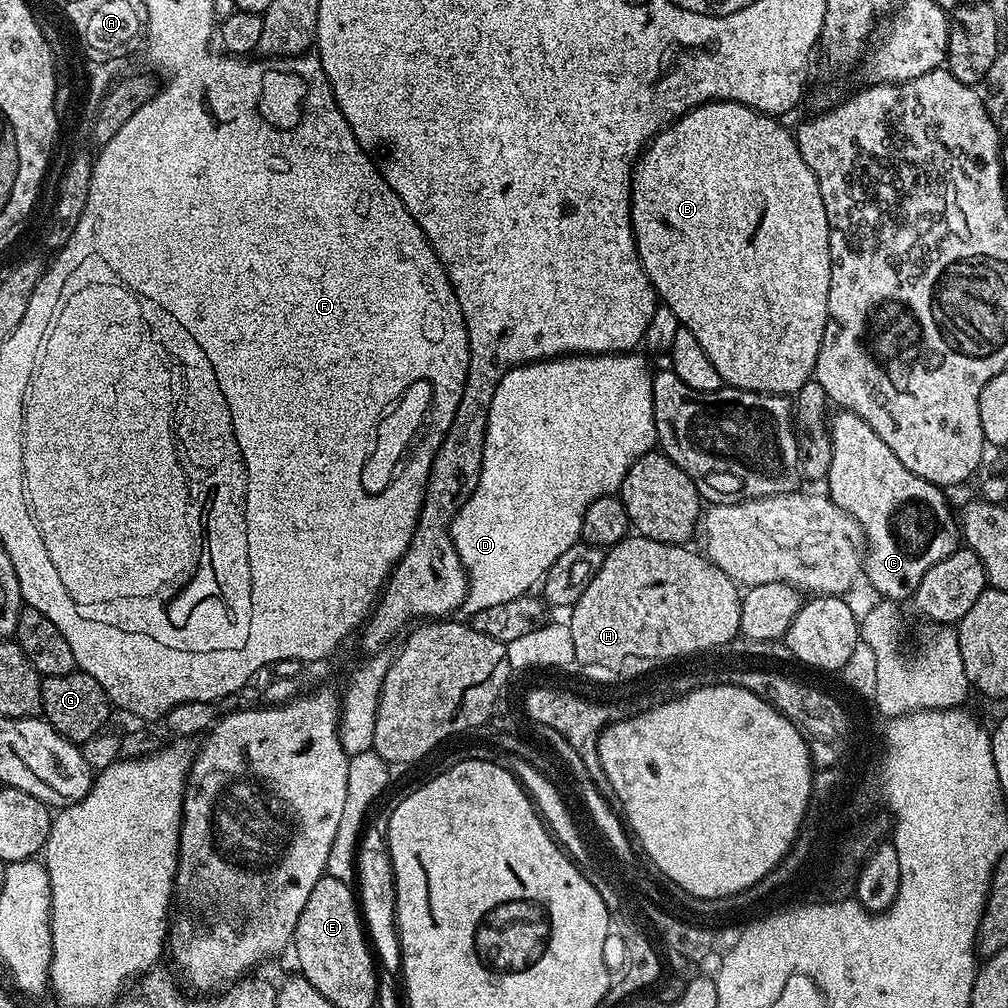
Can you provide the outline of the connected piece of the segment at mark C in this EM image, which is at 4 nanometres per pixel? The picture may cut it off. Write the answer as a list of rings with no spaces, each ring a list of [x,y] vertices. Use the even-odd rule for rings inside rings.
[[[840,410],[830,420],[828,433],[832,439],[832,461],[826,481],[827,495],[832,497],[839,508],[846,510],[846,514],[853,516],[858,526],[864,531],[866,551],[863,553],[864,567],[862,571],[868,576],[874,589],[880,592],[885,601],[901,602],[907,598],[915,597],[918,586],[922,582],[926,570],[951,552],[956,551],[961,543],[961,529],[958,527],[957,517],[952,514],[948,505],[945,489],[937,484],[926,482],[926,478],[918,478],[898,458],[894,458],[894,450],[858,418],[858,414],[847,410]]]

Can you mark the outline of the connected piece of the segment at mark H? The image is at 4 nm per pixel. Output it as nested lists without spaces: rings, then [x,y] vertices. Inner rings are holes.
[[[629,534],[623,540],[619,540],[617,544],[611,545],[604,553],[601,568],[590,578],[589,585],[583,590],[576,604],[571,607],[570,615],[572,617],[567,617],[566,620],[570,630],[570,638],[574,638],[576,642],[575,653],[577,654],[578,662],[586,665],[602,662],[624,666],[627,660],[672,660],[675,656],[688,656],[691,652],[704,652],[707,648],[716,648],[719,644],[728,644],[735,636],[738,636],[740,632],[741,589],[736,581],[730,579],[721,568],[714,566],[707,556],[699,551],[696,552],[683,548],[680,542],[651,540],[639,534]]]

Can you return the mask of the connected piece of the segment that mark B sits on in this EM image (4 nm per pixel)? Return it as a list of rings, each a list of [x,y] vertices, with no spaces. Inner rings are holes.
[[[710,100],[706,104],[700,104],[697,108],[691,108],[676,123],[670,124],[656,133],[655,138],[648,144],[648,147],[641,152],[640,159],[636,161],[636,167],[632,174],[632,237],[636,240],[636,249],[640,255],[642,266],[652,283],[652,289],[656,291],[656,295],[662,301],[663,307],[665,304],[676,315],[677,321],[675,323],[679,327],[690,330],[690,334],[694,334],[694,338],[698,338],[702,350],[706,350],[706,358],[710,358],[710,362],[714,362],[714,370],[718,370],[718,374],[723,378],[725,385],[730,388],[741,388],[747,392],[766,392],[773,396],[792,398],[795,397],[806,381],[813,379],[816,371],[818,350],[822,346],[822,334],[826,330],[826,322],[828,321],[832,259],[830,258],[830,234],[828,233],[826,206],[822,202],[822,194],[818,190],[818,178],[814,178],[814,170],[810,170],[810,166],[806,166],[806,158],[802,158],[802,154],[798,150],[795,135],[791,131],[787,132],[780,123],[781,121],[777,117],[769,116],[767,112],[754,110],[745,104],[730,102],[729,100]]]

